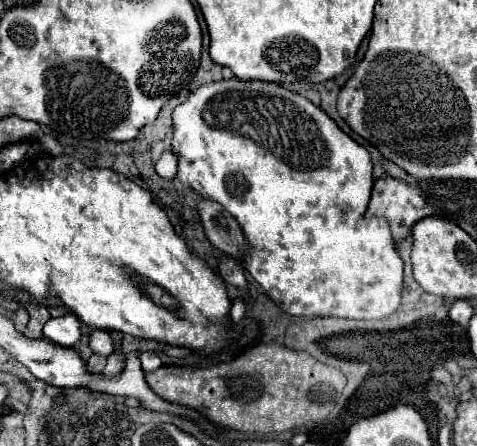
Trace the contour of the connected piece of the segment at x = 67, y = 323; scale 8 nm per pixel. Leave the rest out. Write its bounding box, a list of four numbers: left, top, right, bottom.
[46,314,82,346]

